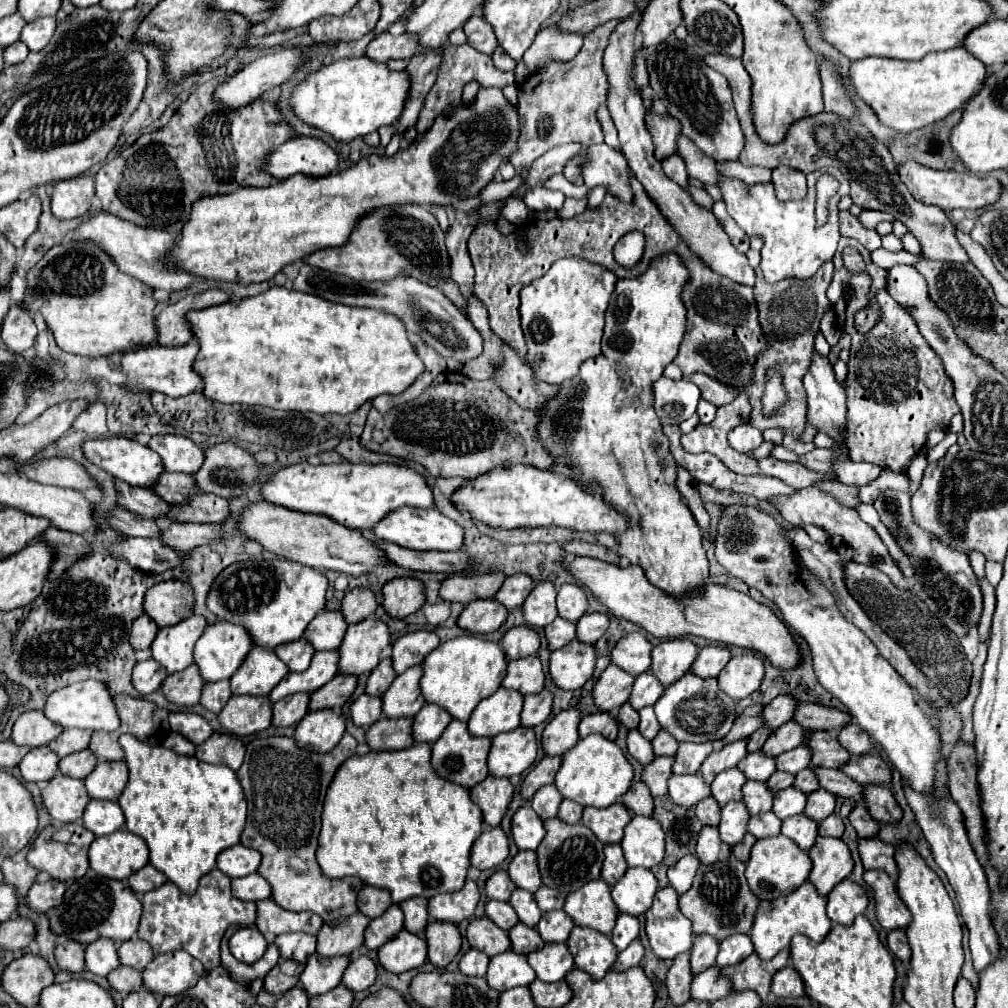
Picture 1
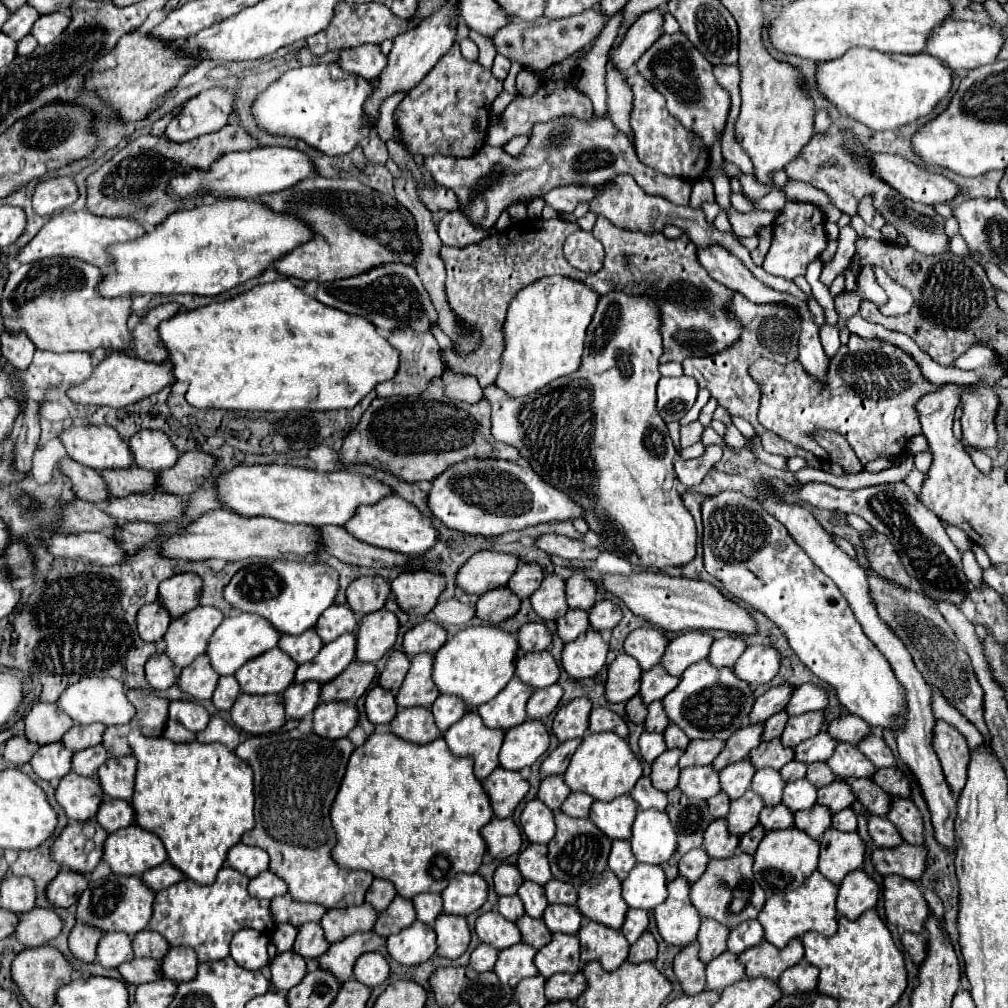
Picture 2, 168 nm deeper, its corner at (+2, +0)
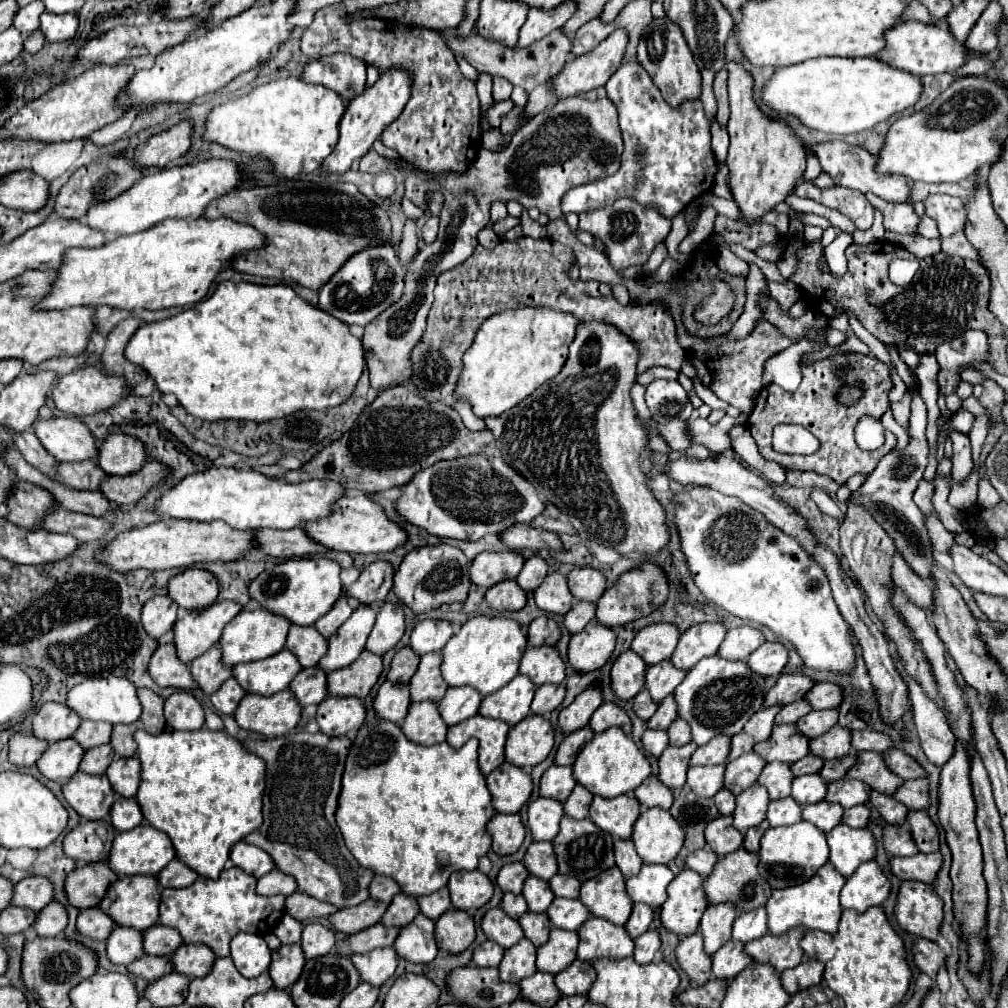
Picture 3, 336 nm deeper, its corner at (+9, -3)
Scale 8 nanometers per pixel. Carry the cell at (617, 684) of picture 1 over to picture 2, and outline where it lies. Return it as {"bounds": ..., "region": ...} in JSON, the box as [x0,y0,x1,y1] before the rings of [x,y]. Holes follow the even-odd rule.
{"bounds":[607,654,641,704],"region":[[[621,654],[611,662],[609,674],[607,674],[607,700],[617,704],[617,702],[627,702],[639,692],[641,686],[641,670],[637,666],[635,658],[629,658],[629,654]]]}

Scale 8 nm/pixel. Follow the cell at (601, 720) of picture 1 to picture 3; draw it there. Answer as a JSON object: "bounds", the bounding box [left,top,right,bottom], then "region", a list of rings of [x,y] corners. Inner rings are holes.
{"bounds":[590,703,632,735],"region":[[[602,703],[594,711],[594,715],[590,719],[590,729],[594,733],[602,733],[602,731],[606,731],[610,727],[620,727],[620,729],[624,729],[626,735],[632,731],[630,717],[618,705],[614,705],[614,703]]]}

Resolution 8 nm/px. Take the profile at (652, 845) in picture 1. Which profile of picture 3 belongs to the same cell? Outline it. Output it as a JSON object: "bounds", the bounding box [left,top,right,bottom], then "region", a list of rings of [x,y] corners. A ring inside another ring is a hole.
{"bounds":[632,809,684,863],"region":[[[646,809],[634,823],[632,841],[636,853],[644,863],[662,863],[672,861],[682,849],[684,833],[682,827],[670,817],[664,809]]]}

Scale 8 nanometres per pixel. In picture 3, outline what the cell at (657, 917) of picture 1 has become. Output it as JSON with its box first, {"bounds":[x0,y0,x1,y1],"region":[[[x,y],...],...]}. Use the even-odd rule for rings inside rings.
{"bounds":[660,869,706,937],"region":[[[684,869],[668,885],[668,899],[660,907],[660,921],[670,933],[688,937],[698,931],[704,909],[706,897],[702,893],[702,877]]]}

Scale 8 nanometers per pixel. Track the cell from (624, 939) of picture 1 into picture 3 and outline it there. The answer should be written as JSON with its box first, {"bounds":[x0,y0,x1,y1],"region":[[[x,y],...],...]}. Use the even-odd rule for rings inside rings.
{"bounds":[624,903,654,939],"region":[[[636,903],[634,909],[632,909],[632,913],[630,913],[630,919],[624,925],[626,931],[628,931],[628,935],[632,939],[636,939],[638,935],[642,935],[648,929],[648,925],[652,923],[652,915],[654,915],[654,909],[650,909],[648,905]]]}

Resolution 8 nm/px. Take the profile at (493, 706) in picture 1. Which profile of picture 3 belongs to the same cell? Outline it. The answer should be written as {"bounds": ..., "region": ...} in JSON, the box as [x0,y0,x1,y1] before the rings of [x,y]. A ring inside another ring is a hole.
{"bounds":[480,675,536,725],"region":[[[516,675],[510,685],[504,685],[498,693],[482,699],[480,715],[490,719],[500,719],[508,725],[516,725],[530,713],[530,703],[534,697],[536,685],[524,675]]]}

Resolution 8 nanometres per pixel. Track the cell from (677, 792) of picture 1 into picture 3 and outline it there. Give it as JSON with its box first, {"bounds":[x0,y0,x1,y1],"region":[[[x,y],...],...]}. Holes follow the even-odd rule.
{"bounds":[686,765,724,797],"region":[[[724,765],[690,767],[686,775],[686,783],[698,797],[714,797],[722,789],[722,781],[724,781]]]}

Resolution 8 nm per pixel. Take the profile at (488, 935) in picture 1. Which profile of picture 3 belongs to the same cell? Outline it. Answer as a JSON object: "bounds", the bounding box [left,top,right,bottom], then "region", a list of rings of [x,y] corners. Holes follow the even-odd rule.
{"bounds":[482,907,524,949],"region":[[[500,907],[490,909],[482,917],[482,931],[490,941],[502,945],[504,949],[516,945],[524,937],[522,927],[518,925],[518,921],[508,917]]]}

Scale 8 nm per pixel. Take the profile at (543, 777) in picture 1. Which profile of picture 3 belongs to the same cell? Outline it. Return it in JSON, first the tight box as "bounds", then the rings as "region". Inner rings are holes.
{"bounds":[554,727,594,765],"region":[[[584,727],[582,731],[574,731],[570,735],[564,737],[564,741],[560,743],[558,751],[556,751],[556,757],[554,757],[554,765],[572,765],[576,755],[580,753],[580,749],[594,737],[594,733]]]}

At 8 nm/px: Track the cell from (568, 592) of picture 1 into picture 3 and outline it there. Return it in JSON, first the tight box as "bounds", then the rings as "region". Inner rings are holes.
{"bounds":[568,567,606,603],"region":[[[576,567],[568,573],[568,589],[578,601],[596,603],[606,587],[606,577],[598,569]]]}

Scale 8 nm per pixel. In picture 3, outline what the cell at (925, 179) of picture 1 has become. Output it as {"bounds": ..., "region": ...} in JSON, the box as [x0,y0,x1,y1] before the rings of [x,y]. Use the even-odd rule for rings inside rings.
{"bounds":[808,141,910,203],"region":[[[828,141],[828,143],[816,143],[808,145],[812,149],[822,165],[822,171],[826,171],[838,185],[858,189],[862,193],[874,193],[882,197],[884,201],[894,201],[894,203],[904,203],[910,199],[910,181],[904,175],[894,175],[894,173],[878,173],[876,171],[876,155],[870,151],[858,147],[858,145],[848,145],[844,141]]]}

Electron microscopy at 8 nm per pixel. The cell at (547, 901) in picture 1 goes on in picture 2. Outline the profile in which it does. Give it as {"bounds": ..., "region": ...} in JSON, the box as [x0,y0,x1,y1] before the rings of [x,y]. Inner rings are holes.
{"bounds":[545,880,577,904],"region":[[[551,880],[545,884],[545,892],[549,904],[575,904],[577,902],[577,888],[569,886],[569,882]]]}

